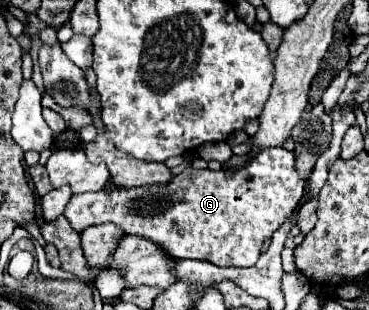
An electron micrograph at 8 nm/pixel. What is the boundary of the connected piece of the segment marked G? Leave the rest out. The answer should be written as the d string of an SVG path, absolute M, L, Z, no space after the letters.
M269 147L257 153L249 167L241 169L221 169L197 171L193 167L183 169L167 185L141 185L141 187L109 187L97 193L75 193L67 207L65 217L71 227L79 233L93 223L115 223L125 233L145 237L161 247L173 259L201 259L211 261L219 267L249 267L255 265L261 255L261 245L293 215L295 207L305 195L307 181L299 175L295 167L295 153L285 147Z

